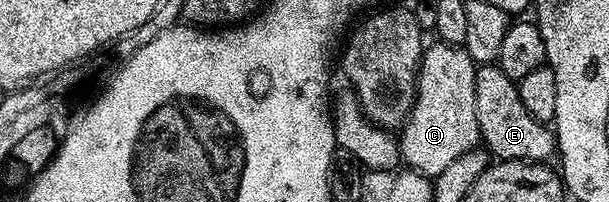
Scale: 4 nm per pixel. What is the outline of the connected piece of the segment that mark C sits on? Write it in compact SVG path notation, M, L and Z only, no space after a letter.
M433 42L421 54L421 66L417 69L417 98L409 111L409 118L400 129L399 147L401 159L412 171L423 176L436 178L455 158L463 158L472 148L478 147L481 140L479 118L475 118L475 74L478 65L466 54L464 47L456 44Z

